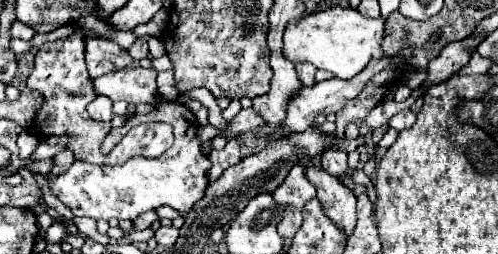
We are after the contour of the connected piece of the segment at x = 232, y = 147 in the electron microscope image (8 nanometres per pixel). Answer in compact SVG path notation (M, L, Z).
M228 140L228 144L221 150L212 150L209 154L210 170L208 170L208 180L214 182L224 170L238 164L241 160L240 144L238 140Z

